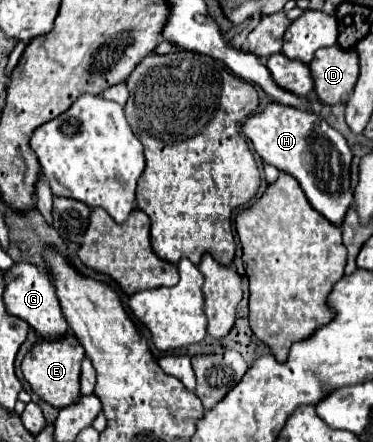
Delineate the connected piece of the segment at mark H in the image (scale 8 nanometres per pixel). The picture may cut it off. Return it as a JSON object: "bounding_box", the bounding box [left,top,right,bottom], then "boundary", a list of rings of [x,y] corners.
{"bounding_box":[243,102,353,226],"boundary":[[[273,102],[261,114],[247,118],[243,124],[243,134],[253,142],[255,152],[265,164],[293,176],[305,192],[309,204],[331,224],[341,226],[341,220],[353,202],[353,188],[349,182],[353,154],[347,140],[335,128],[313,112]]]}

